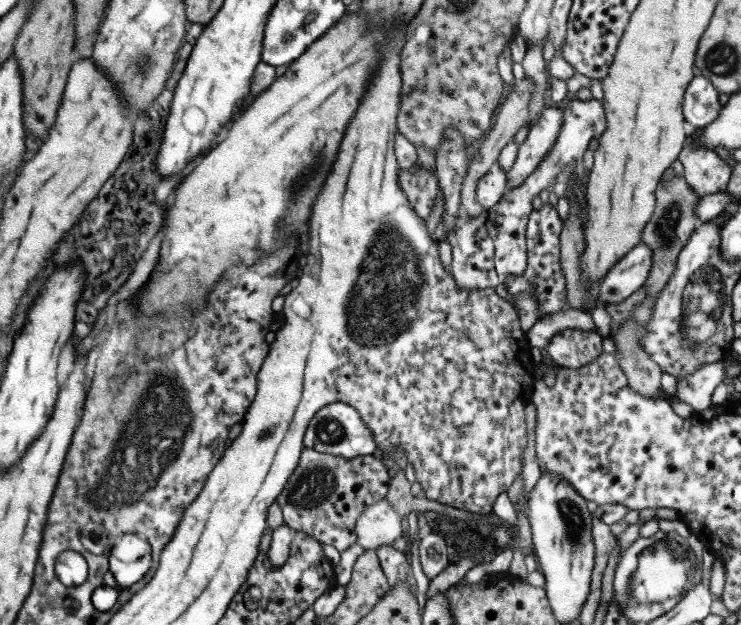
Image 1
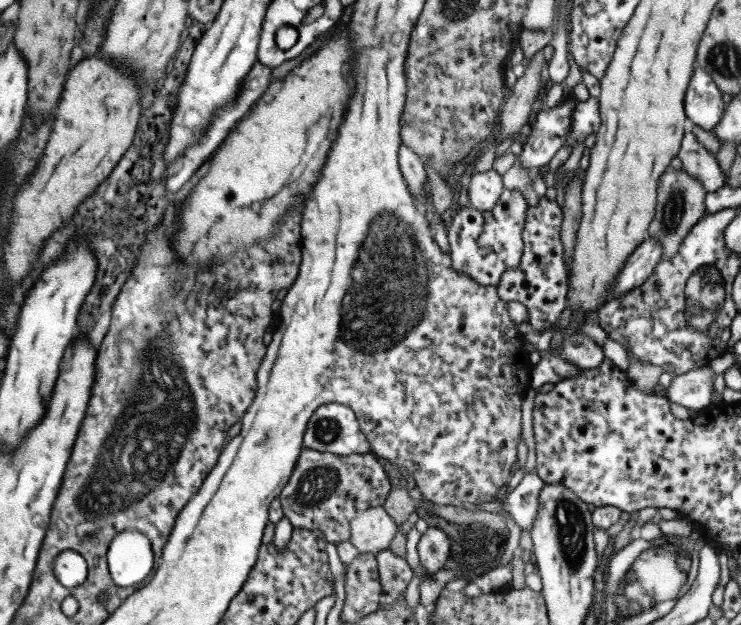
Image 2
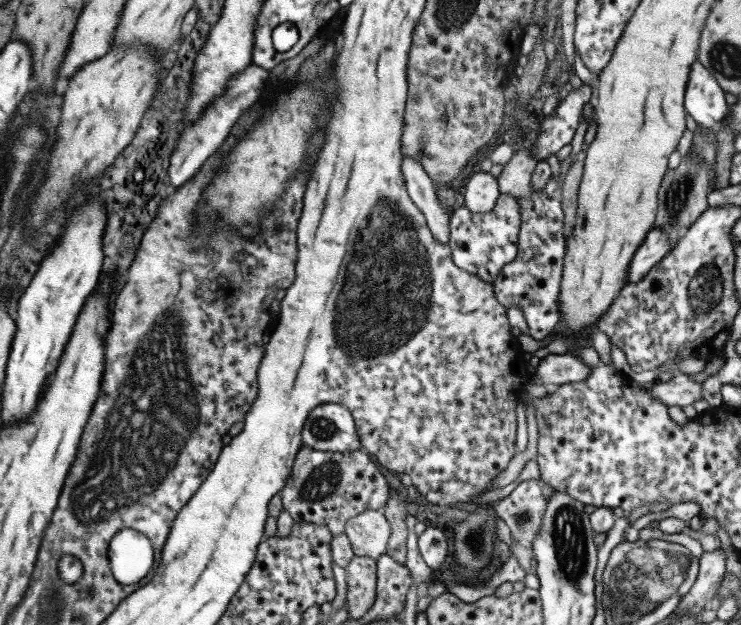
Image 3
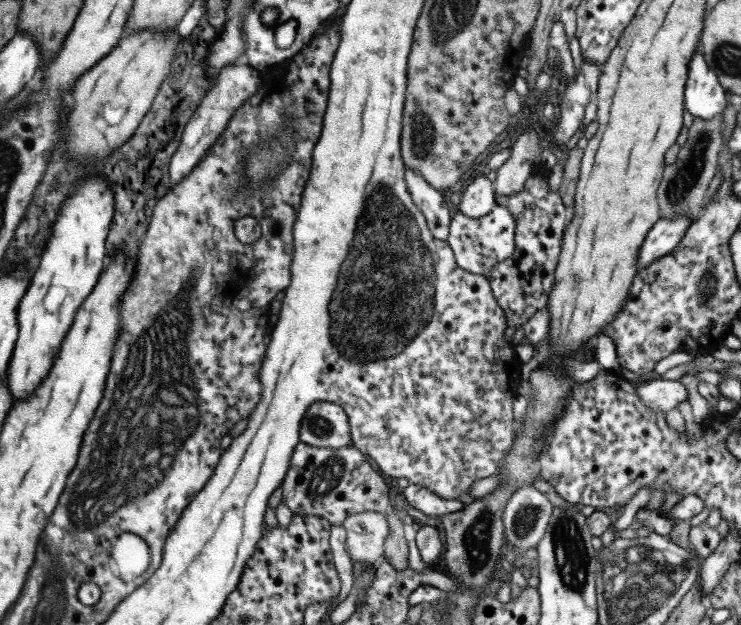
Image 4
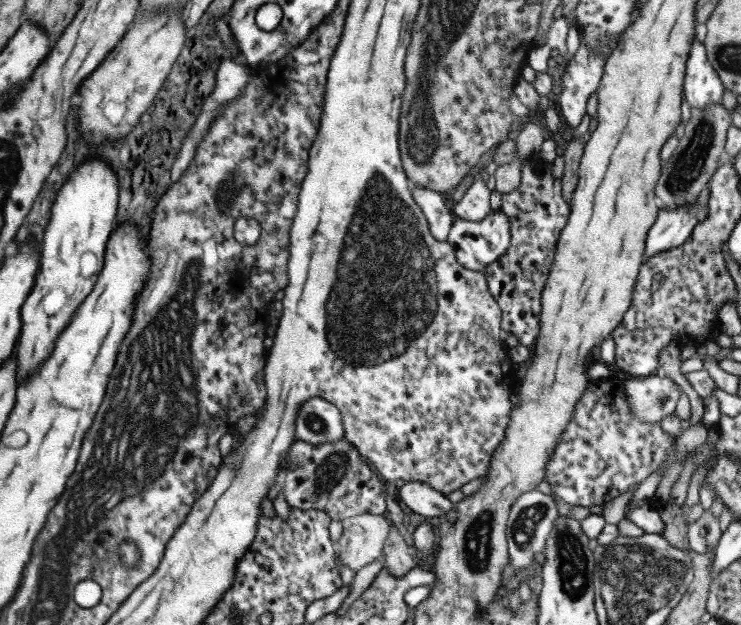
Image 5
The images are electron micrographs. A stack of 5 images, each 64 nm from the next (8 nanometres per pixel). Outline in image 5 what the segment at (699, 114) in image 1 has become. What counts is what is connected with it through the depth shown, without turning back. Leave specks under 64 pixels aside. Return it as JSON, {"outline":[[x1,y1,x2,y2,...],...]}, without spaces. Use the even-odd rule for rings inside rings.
{"outline":[[693,39,684,63,682,93,688,105,706,109,721,102,724,86,713,67,707,63,705,47]]}

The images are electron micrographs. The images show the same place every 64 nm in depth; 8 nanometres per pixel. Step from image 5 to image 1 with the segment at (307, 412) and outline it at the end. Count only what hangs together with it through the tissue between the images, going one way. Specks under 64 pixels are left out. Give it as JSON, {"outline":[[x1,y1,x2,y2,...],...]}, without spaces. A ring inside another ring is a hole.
{"outline":[[341,402,327,404,315,411,305,429,302,443,320,453,350,459,356,456,371,455,376,449,372,432,363,424,362,418,351,406]]}

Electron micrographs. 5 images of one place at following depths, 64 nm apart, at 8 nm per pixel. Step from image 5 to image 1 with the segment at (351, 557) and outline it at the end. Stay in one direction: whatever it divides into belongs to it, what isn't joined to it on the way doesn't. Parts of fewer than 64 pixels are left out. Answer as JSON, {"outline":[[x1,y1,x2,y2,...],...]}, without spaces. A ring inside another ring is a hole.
{"outline":[[385,497,378,500,375,504,366,506,355,519,354,524,355,543,363,550,375,549,381,545,391,545,397,538,403,537,401,532,401,518,391,508]]}

